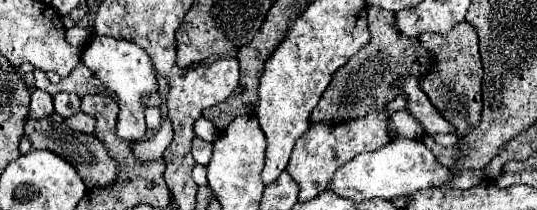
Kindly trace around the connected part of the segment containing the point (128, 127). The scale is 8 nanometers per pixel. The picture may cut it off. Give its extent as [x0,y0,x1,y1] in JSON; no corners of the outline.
[82,36,158,142]

